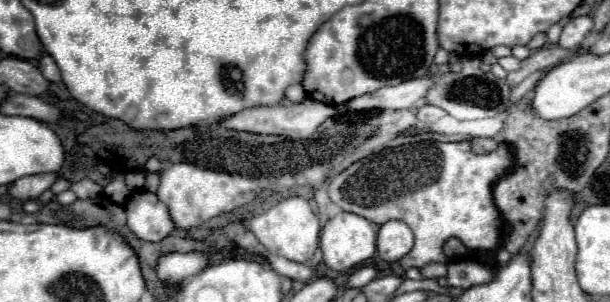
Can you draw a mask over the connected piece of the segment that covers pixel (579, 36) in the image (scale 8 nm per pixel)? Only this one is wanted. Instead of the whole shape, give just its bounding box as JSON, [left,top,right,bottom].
[558,16,594,50]

